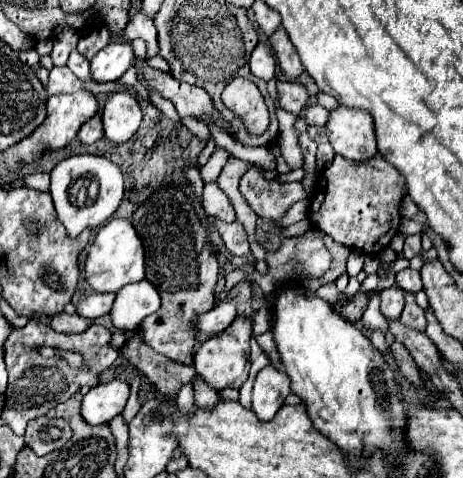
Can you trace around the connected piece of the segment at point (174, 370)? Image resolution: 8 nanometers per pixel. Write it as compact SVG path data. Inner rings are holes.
M139 331L131 333L127 343L123 345L123 357L133 363L143 375L149 377L153 387L163 395L177 395L177 391L185 383L193 383L195 369L181 365L173 359L167 359L165 355L155 353L145 341Z

